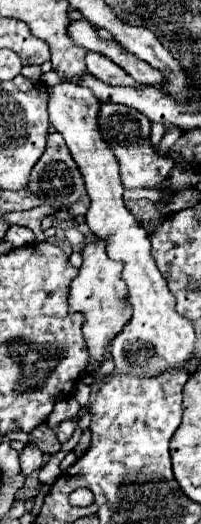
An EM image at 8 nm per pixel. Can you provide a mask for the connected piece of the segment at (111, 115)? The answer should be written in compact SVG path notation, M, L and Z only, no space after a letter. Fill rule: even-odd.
M105 102L101 104L99 110L99 124L103 130L105 140L109 142L111 150L115 152L119 166L121 166L121 182L125 188L161 188L163 196L161 202L169 202L173 198L173 192L169 190L169 176L171 176L171 168L175 166L175 162L167 156L159 156L149 140L149 132L151 132L151 122L145 114L123 106L123 104L113 104L113 102Z

